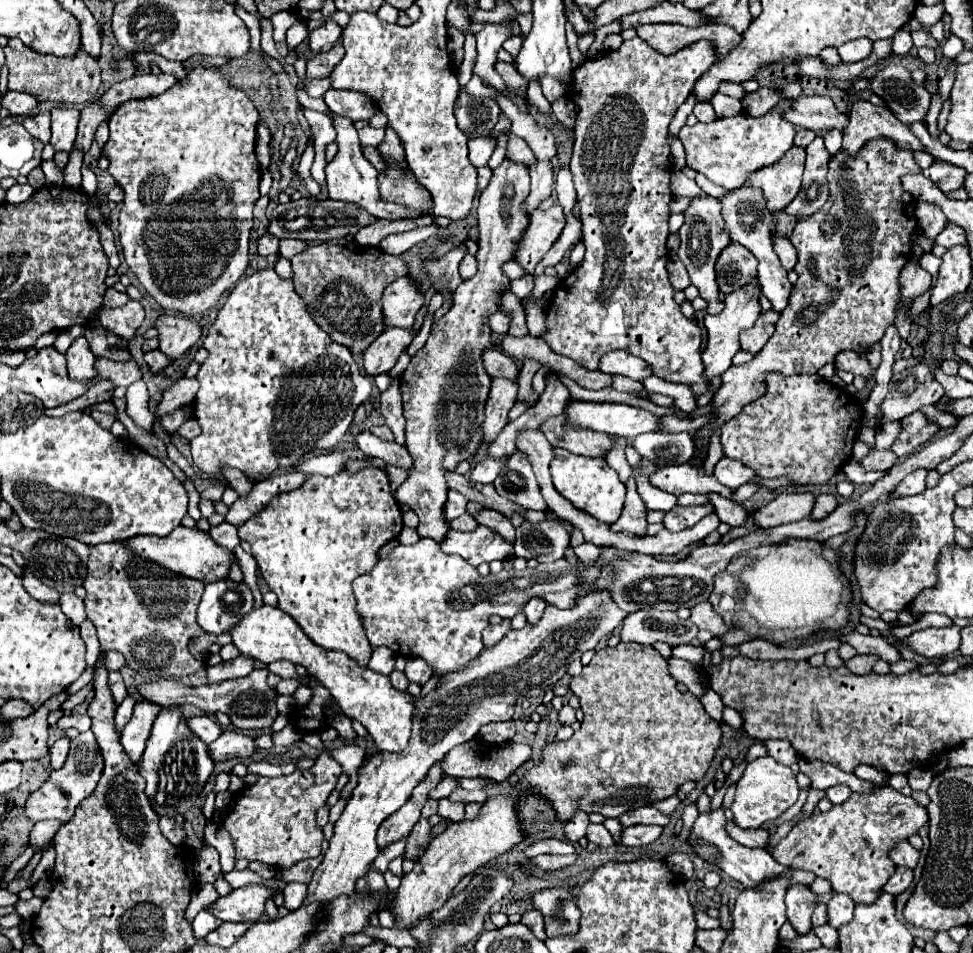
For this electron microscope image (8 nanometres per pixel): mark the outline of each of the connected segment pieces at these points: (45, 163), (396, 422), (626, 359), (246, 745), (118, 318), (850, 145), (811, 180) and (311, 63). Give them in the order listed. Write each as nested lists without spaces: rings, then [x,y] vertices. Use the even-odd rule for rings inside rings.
[[[42,160],[40,168],[42,168],[44,176],[46,176],[48,186],[62,186],[64,184],[64,172],[56,166],[54,160]]]
[[[392,378],[392,386],[386,392],[382,392],[380,410],[382,416],[386,418],[386,424],[394,432],[394,442],[404,446],[404,416],[402,416],[402,396],[398,378]]]
[[[614,350],[614,352],[606,352],[600,358],[600,372],[606,374],[622,374],[628,376],[632,380],[644,380],[648,376],[652,376],[650,368],[646,368],[646,362],[634,354],[628,354],[624,350]]]
[[[230,730],[222,732],[222,736],[218,736],[218,740],[214,740],[214,744],[210,744],[208,748],[214,760],[250,758],[252,754],[258,752],[258,746],[252,736],[246,736],[242,732],[230,732]]]
[[[128,300],[128,304],[122,308],[112,308],[112,310],[104,308],[100,312],[100,324],[128,343],[134,338],[142,322],[144,322],[144,308],[136,300]]]
[[[856,100],[850,114],[850,124],[844,132],[842,150],[846,154],[858,152],[866,140],[878,136],[894,140],[902,150],[912,150],[912,152],[926,150],[922,142],[910,132],[910,128],[904,126],[892,112],[888,112],[882,106],[874,106],[866,100]]]
[[[816,136],[816,140],[806,148],[806,154],[808,158],[806,158],[806,170],[804,170],[800,192],[784,210],[786,214],[800,216],[800,218],[812,216],[828,200],[826,172],[828,172],[830,154],[824,148],[824,140]]]
[[[342,42],[334,44],[334,48],[330,52],[316,54],[312,60],[308,60],[308,70],[306,70],[308,78],[328,78],[332,74],[334,66],[340,64],[342,56],[344,56]]]

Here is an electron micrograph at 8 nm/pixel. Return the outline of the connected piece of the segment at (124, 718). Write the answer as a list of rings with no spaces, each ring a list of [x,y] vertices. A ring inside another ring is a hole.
[[[126,696],[124,698],[124,702],[120,704],[120,706],[116,709],[116,730],[118,732],[122,732],[126,724],[130,721],[134,705],[136,704],[136,700],[132,698],[132,696]]]

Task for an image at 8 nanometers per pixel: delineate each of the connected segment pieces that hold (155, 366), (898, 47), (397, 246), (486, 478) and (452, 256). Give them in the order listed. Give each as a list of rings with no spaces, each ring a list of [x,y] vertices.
[[[152,350],[152,352],[146,352],[144,354],[144,360],[146,360],[146,366],[152,374],[158,374],[162,372],[166,366],[170,366],[174,360],[170,360],[168,356],[164,356],[160,350]]]
[[[898,30],[892,38],[892,52],[897,55],[908,54],[913,47],[913,41],[909,32]]]
[[[434,224],[426,226],[426,228],[414,228],[410,232],[402,232],[402,234],[390,234],[380,240],[380,250],[386,254],[398,256],[398,254],[404,254],[406,250],[410,250],[414,244],[424,242],[436,234],[438,234],[438,228]]]
[[[506,456],[504,458],[486,458],[482,462],[478,462],[472,472],[470,478],[474,482],[482,482],[482,484],[492,484],[496,480],[496,476],[500,474],[500,470],[506,466]]]
[[[462,242],[459,248],[454,248],[440,260],[434,260],[432,256],[426,260],[426,268],[430,274],[432,286],[436,286],[436,290],[440,290],[440,288],[454,290],[462,282],[462,278],[458,276],[458,264],[460,264],[462,256],[466,256],[466,253],[465,243]]]

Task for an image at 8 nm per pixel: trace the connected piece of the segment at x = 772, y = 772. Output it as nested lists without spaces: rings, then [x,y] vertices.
[[[772,756],[758,758],[750,762],[744,770],[744,776],[736,784],[736,798],[732,804],[732,812],[736,818],[736,824],[740,828],[760,828],[768,820],[776,820],[782,812],[786,812],[798,798],[798,782],[794,772],[776,762]]]

